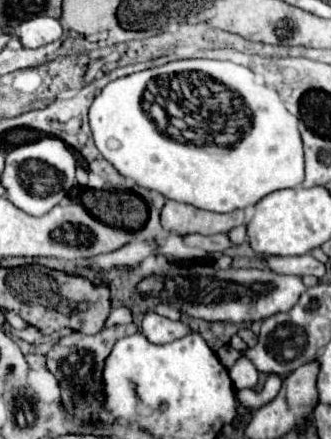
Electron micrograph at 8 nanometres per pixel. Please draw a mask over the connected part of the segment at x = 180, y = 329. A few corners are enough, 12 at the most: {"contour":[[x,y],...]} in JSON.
{"contour":[[154,311],[140,325],[150,343],[164,345],[190,333],[182,321]]}

